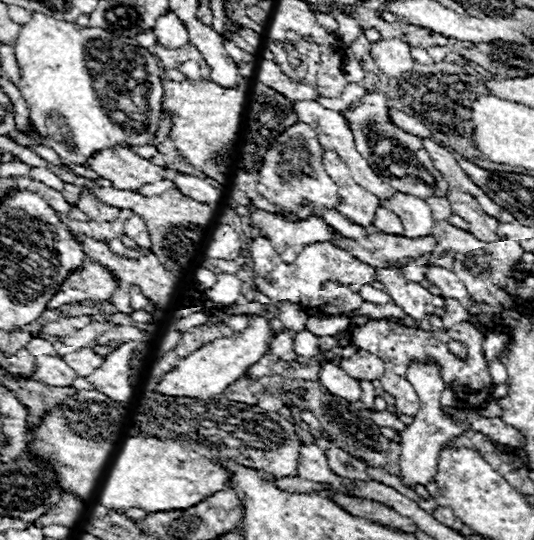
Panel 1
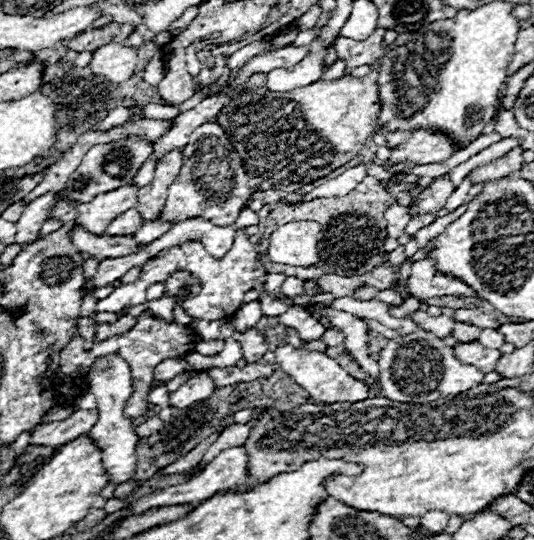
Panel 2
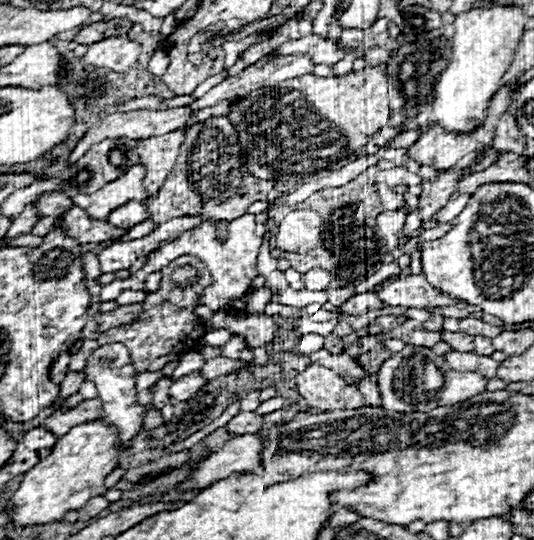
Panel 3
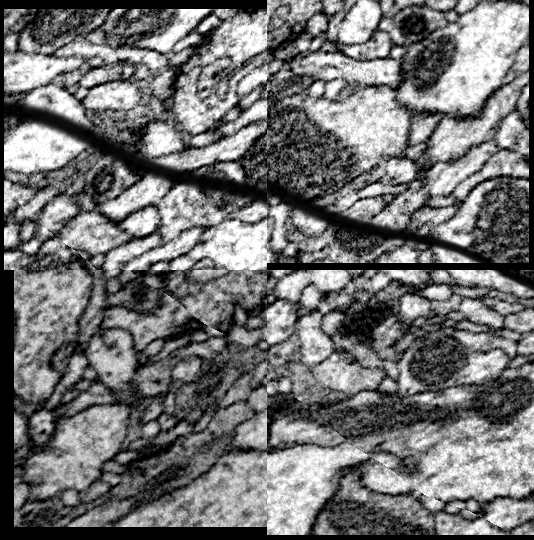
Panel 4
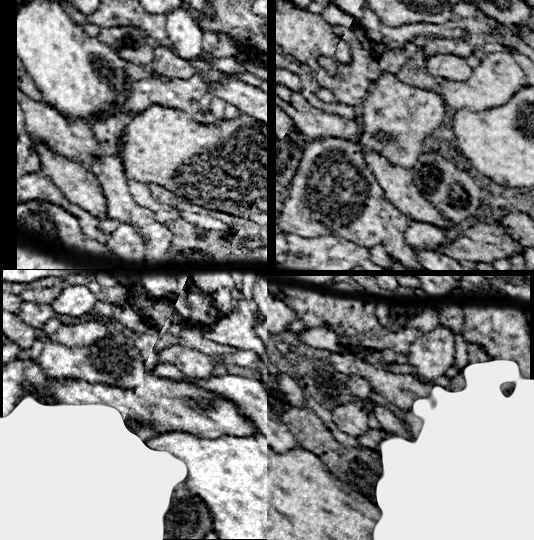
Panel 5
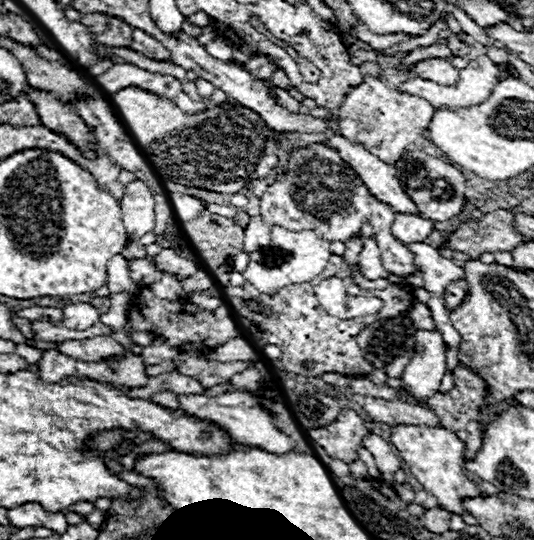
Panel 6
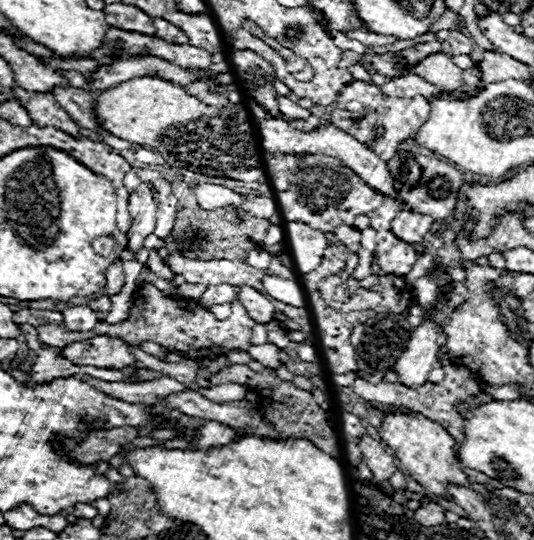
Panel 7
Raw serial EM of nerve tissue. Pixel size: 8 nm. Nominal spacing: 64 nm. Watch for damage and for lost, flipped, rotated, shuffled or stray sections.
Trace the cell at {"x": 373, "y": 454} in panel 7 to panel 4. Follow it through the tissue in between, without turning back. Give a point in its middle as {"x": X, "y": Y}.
{"x": 155, "y": 407}

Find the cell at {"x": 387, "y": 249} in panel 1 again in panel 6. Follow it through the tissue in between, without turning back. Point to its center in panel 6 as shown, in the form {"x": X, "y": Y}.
{"x": 494, "y": 232}

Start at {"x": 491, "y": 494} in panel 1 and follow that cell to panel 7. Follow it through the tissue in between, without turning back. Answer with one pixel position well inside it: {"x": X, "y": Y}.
{"x": 427, "y": 450}

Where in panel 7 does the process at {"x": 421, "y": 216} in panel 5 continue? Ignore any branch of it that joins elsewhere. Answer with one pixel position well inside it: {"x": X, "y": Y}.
{"x": 278, "y": 136}

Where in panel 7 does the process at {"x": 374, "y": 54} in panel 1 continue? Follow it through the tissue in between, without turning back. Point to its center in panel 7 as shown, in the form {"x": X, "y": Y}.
{"x": 439, "y": 69}

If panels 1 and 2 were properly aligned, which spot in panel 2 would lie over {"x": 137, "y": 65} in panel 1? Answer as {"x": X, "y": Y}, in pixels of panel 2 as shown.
{"x": 396, "y": 59}

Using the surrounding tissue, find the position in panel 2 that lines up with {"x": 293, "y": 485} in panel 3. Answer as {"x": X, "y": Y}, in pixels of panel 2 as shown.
{"x": 295, "y": 476}

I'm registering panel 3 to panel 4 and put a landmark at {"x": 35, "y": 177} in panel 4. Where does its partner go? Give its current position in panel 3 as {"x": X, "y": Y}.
{"x": 17, "y": 172}

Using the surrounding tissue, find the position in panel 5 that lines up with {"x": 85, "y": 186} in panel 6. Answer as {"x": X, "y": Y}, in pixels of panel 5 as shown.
{"x": 82, "y": 232}

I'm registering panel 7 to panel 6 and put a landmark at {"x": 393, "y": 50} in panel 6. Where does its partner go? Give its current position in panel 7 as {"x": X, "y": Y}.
{"x": 387, "y": 49}

